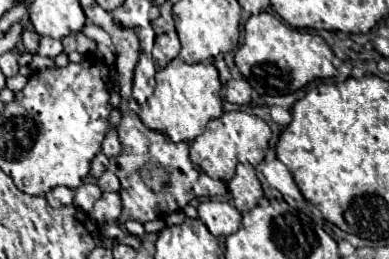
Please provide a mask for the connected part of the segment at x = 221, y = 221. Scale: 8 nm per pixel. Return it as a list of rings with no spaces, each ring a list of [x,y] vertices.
[[[202,201],[198,205],[198,215],[208,231],[216,237],[236,233],[242,219],[240,211],[230,201]]]

